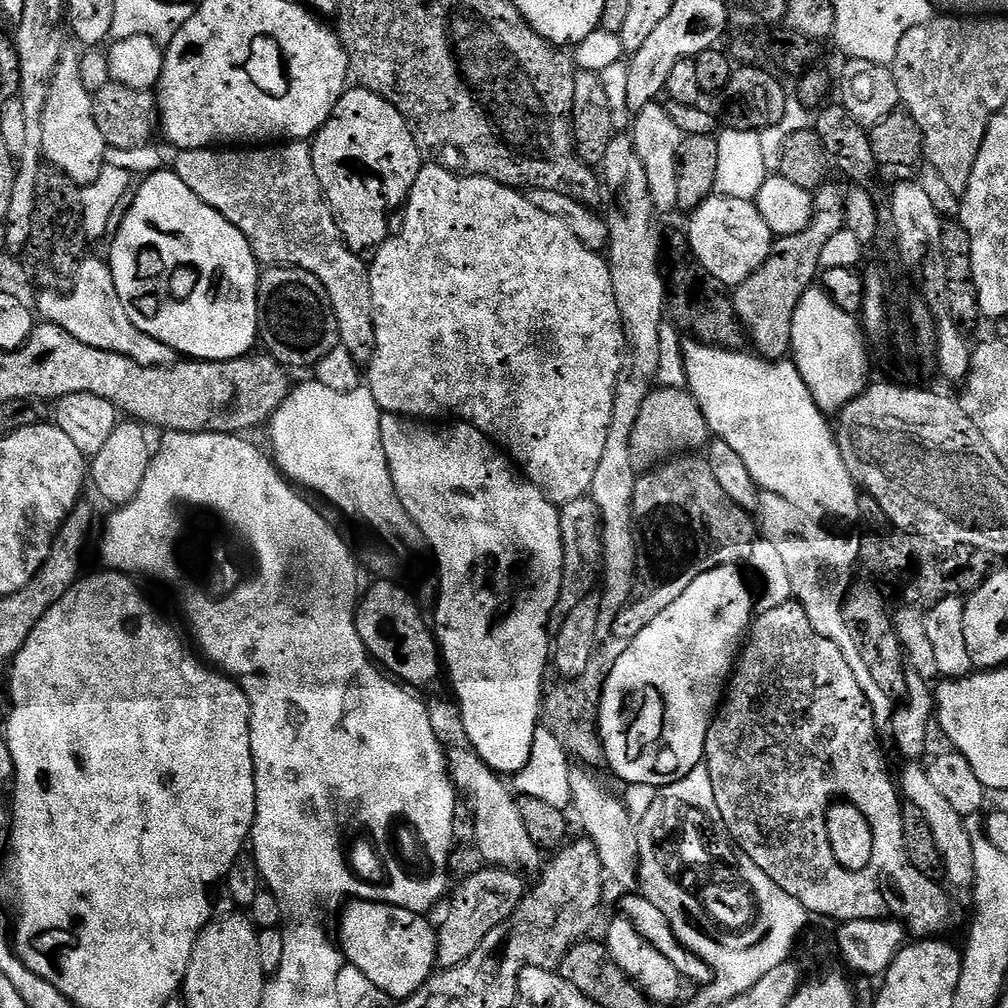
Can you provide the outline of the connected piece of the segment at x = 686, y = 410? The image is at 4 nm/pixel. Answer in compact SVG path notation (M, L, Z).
M653 387L652 393L638 410L638 422L634 422L634 434L630 434L630 466L638 474L651 472L661 464L669 463L689 454L707 449L710 433L706 414L698 406L691 392L682 388Z

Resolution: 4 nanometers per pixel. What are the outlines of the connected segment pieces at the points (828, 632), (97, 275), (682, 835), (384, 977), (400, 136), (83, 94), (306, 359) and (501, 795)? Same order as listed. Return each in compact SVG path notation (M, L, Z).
M764 492L761 495L758 524L762 529L763 539L777 548L785 573L789 576L791 599L800 605L806 618L810 618L810 626L814 626L814 630L818 630L822 638L830 638L830 642L840 647L846 662L850 662L850 670L854 670L854 678L858 678L858 686L862 686L862 694L866 694L877 725L887 725L894 715L893 697L887 696L879 688L878 682L870 678L870 670L866 670L866 662L862 662L856 639L852 637L844 621L844 601L848 599L850 585L853 583L852 571L858 568L857 545L827 532L824 529L827 527L821 521L802 514L802 510L794 506L794 502L778 492Z
M91 258L81 260L70 291L44 290L36 310L43 321L66 330L86 346L122 354L147 368L167 368L169 364L177 363L178 354L175 350L158 342L158 338L150 338L150 334L142 334L142 330L130 322L130 314L126 314L126 306L122 306L122 298L118 298L114 274L105 261L103 264L102 261Z
M692 801L688 806L680 804L682 812L672 814L672 818L662 818L662 828L660 836L651 842L650 848L668 848L668 854L654 854L656 864L660 872L664 873L664 878L669 883L675 884L681 899L691 907L688 910L690 914L688 922L692 925L698 925L704 934L710 934L714 937L722 938L726 934L732 934L740 930L748 918L752 918L752 906L748 902L748 874L738 874L736 872L736 863L741 853L737 851L732 843L732 836L728 832L726 822L722 822L722 816L716 811L711 803L697 801L692 806Z
M353 899L339 913L339 919L338 943L345 961L358 966L385 997L393 996L396 1002L405 1000L432 977L437 967L436 928L428 925L420 912L374 900Z
M352 86L334 106L331 118L312 137L310 147L314 174L318 174L318 182L332 208L338 230L344 235L346 246L356 256L371 257L388 241L388 211L399 209L407 201L422 167L422 153L408 121L393 104L386 102L386 98L368 88Z
M74 55L60 57L56 71L52 73L52 84L42 120L42 150L44 159L51 167L66 174L75 184L85 186L93 183L105 166L104 155L109 148L94 122L93 93L86 90L80 73L80 61Z
M268 266L261 271L260 285L258 286L258 310L260 311L259 339L265 344L267 355L273 356L279 364L289 369L311 369L330 350L341 347L338 318L334 314L334 306L330 302L330 294L314 274L301 268L287 266Z
M449 747L446 752L448 761L448 775L456 785L457 793L472 803L472 816L476 821L472 828L476 831L476 848L480 851L483 863L497 868L539 869L542 864L542 849L532 841L530 834L526 834L526 825L522 822L522 814L517 797L503 784L501 777L492 771L486 762L471 747Z

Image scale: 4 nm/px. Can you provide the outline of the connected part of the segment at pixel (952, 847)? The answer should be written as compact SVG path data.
M916 762L909 764L912 765L901 776L898 776L898 787L903 799L909 804L918 806L918 810L922 810L922 818L926 818L926 826L930 826L932 843L940 851L945 877L948 880L952 879L960 888L971 889L976 883L974 846L968 833L965 817L960 816L958 810L954 810L954 806L950 806L950 802L946 802L946 797L937 790L934 782L930 782L927 767L921 766L919 768L916 765L919 763Z

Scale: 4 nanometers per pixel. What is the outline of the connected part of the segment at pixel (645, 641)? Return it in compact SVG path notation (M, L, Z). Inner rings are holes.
M727 564L694 578L694 582L690 582L690 586L686 590L682 590L682 594L678 598L674 598L674 602L670 602L670 606L666 606L666 610L662 610L662 614L658 614L658 618L654 618L654 622L650 622L650 626L646 626L646 630L642 630L642 634L638 634L633 640L627 641L623 645L624 653L613 662L612 669L609 670L608 677L604 680L600 700L598 696L598 731L606 750L607 767L609 769L612 767L613 774L618 779L624 780L625 785L645 784L654 786L658 790L666 788L668 785L677 784L679 780L686 778L686 774L693 772L703 761L706 734L712 725L713 716L716 715L722 703L726 685L735 669L742 645L745 643L750 625L754 620L754 592L752 588L748 589L748 584L744 581L740 570L739 567Z

